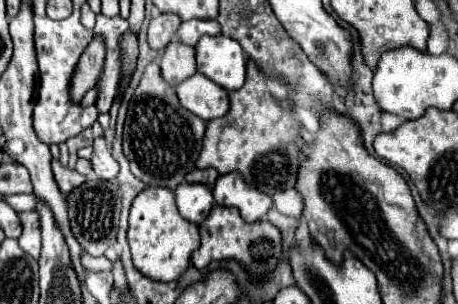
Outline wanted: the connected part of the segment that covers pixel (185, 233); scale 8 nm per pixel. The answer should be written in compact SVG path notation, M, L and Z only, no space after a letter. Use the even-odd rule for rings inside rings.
M146 187L132 201L128 217L128 243L132 261L142 275L154 281L176 281L188 267L194 249L200 247L200 231L194 223L180 217L174 195L166 187Z

